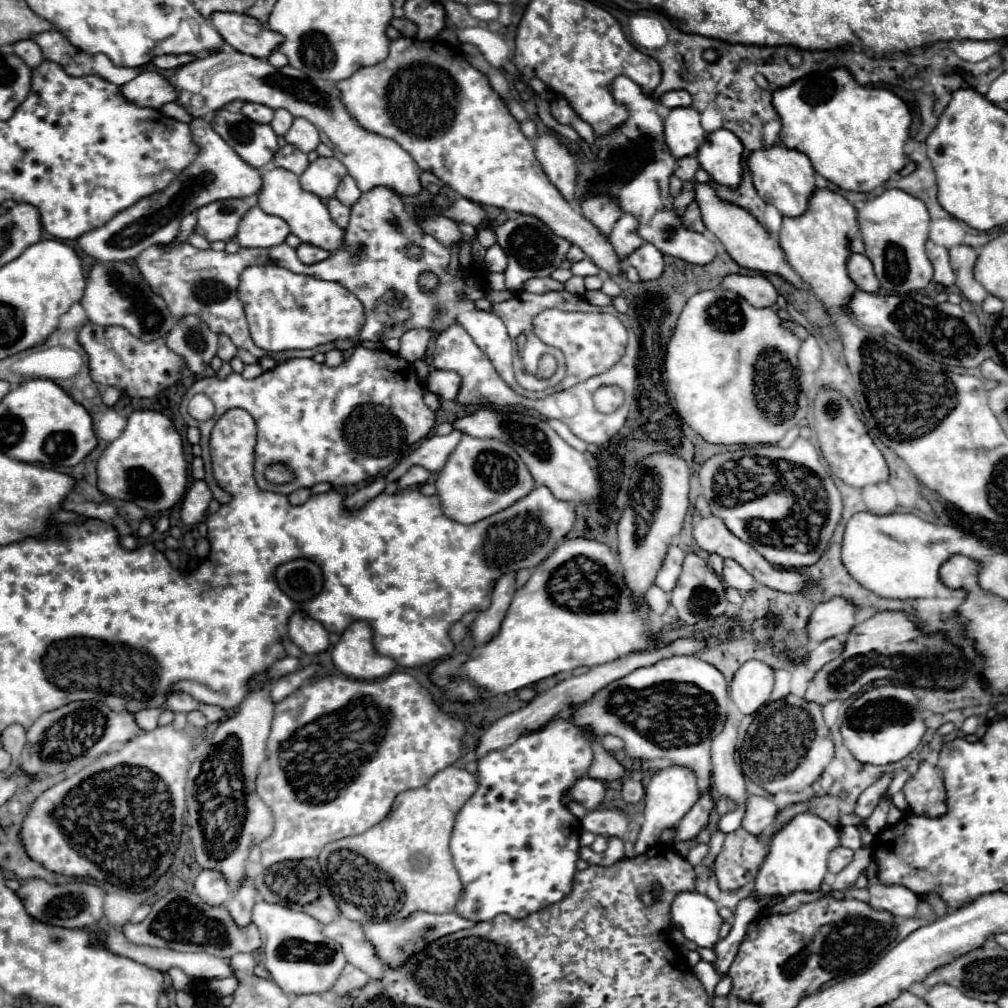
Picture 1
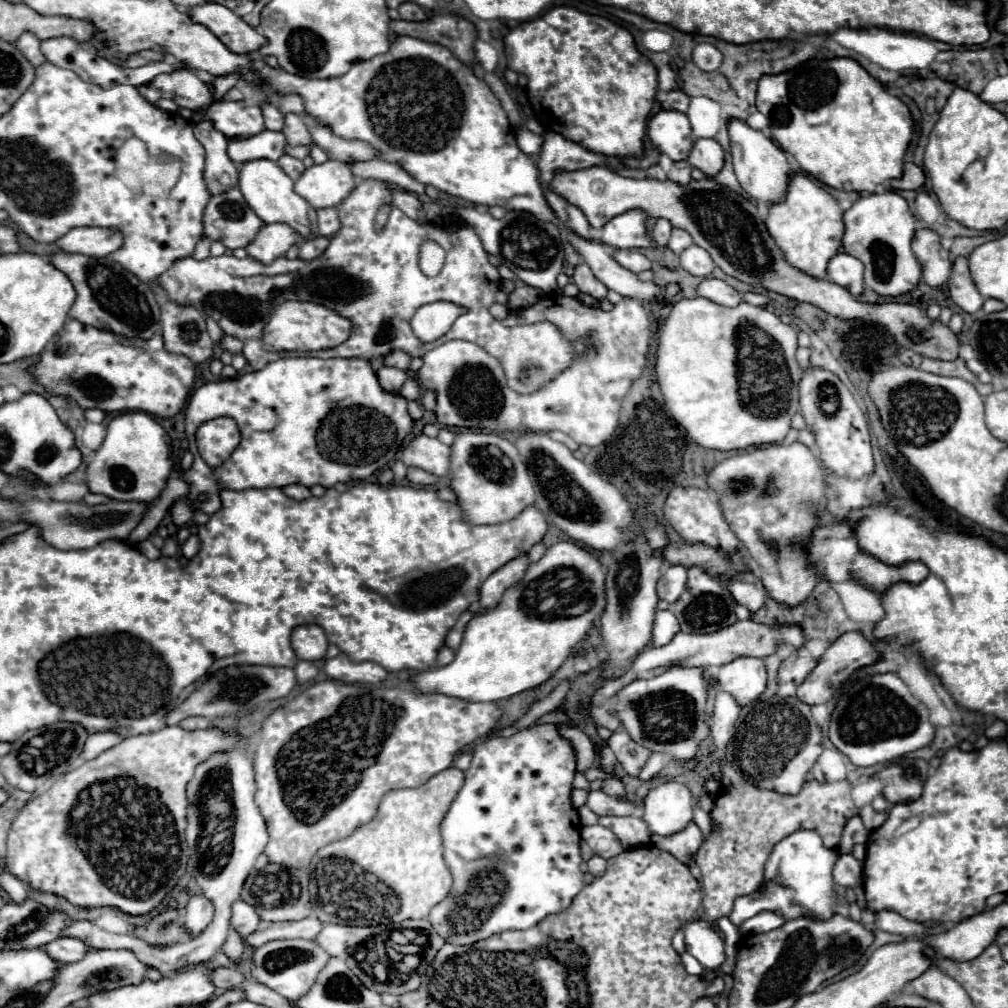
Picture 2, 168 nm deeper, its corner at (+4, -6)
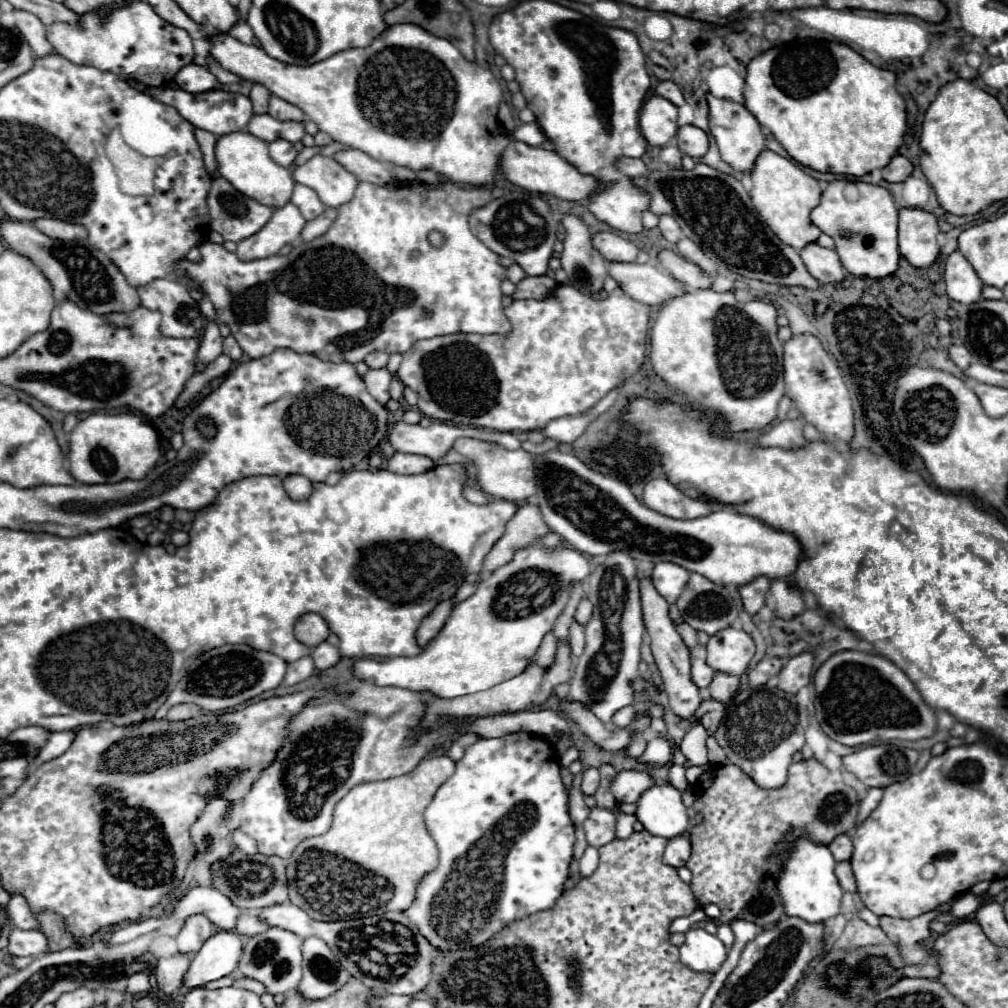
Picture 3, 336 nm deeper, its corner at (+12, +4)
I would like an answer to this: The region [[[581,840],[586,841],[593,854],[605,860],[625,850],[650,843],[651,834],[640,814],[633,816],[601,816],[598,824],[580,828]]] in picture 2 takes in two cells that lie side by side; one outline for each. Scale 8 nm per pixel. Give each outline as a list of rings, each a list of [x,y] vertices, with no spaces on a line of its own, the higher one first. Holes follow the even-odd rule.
[[[640,814],[633,816],[601,816],[598,824],[610,828],[625,850],[643,847],[650,843],[651,834]]]
[[[589,825],[580,828],[581,840],[586,841],[593,854],[600,855],[605,860],[620,855],[625,851],[618,837],[614,835],[610,828],[603,825]]]

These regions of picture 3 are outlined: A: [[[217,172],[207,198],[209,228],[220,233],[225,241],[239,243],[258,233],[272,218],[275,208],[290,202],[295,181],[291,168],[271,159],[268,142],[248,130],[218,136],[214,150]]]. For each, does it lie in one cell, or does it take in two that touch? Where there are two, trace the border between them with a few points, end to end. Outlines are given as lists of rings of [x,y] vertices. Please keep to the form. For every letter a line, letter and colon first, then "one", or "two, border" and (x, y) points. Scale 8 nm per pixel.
A: two, border (216, 175), (224, 177), (236, 189), (247, 196), (253, 197), (259, 202), (274, 208)

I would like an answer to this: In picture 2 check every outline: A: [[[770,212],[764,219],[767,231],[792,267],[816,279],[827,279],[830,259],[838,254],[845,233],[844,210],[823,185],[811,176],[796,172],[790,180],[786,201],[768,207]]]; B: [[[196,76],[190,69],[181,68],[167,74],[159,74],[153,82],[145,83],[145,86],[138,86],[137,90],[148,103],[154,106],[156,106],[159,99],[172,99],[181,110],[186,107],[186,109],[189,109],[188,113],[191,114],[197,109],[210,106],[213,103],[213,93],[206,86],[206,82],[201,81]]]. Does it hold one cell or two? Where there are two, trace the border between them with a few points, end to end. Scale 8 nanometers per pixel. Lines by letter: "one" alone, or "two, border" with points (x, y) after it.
A: one
B: one

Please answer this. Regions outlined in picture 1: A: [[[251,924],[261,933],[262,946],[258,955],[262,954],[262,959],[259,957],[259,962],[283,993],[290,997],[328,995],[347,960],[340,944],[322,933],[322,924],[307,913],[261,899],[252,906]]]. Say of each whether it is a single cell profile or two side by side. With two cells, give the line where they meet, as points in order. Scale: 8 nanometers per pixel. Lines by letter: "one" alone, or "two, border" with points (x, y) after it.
A: one

